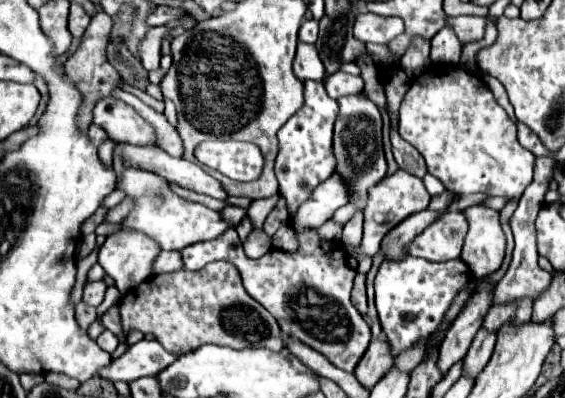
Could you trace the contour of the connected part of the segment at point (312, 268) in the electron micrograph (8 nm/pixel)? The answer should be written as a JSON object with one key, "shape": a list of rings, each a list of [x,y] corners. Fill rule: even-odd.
{"shape":[[[293,224],[293,230],[299,242],[299,248],[295,252],[271,248],[271,252],[263,254],[257,260],[247,258],[237,232],[227,230],[213,240],[183,248],[185,270],[201,270],[213,260],[227,260],[235,264],[241,272],[245,290],[275,316],[287,336],[293,336],[313,350],[321,352],[337,368],[353,372],[359,358],[369,346],[371,328],[349,300],[355,270],[345,262],[345,246],[341,242],[337,244],[335,240],[323,240],[315,228]]]}

